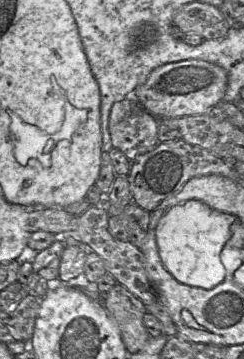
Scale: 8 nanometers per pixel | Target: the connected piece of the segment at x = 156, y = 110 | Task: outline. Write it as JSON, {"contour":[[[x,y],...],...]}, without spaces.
{"contour":[[[188,59],[154,69],[132,96],[156,118],[194,116],[204,114],[221,103],[227,83],[227,72],[224,68],[207,61]]]}

